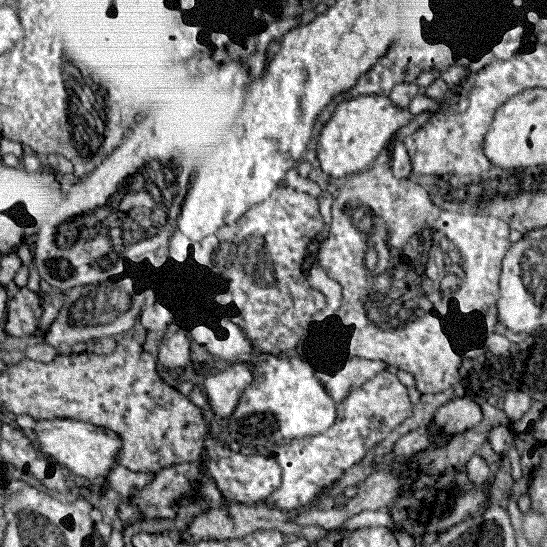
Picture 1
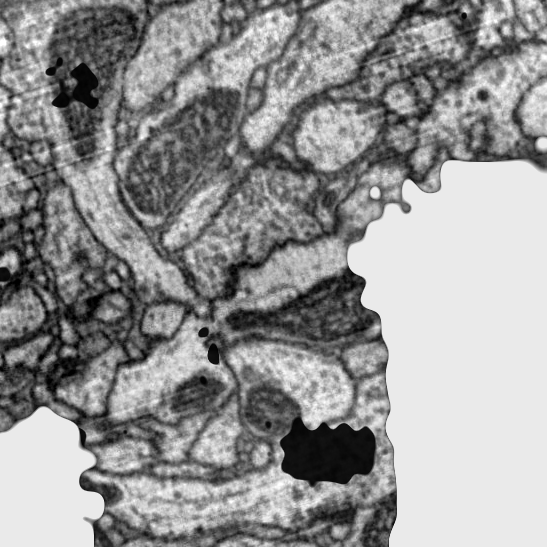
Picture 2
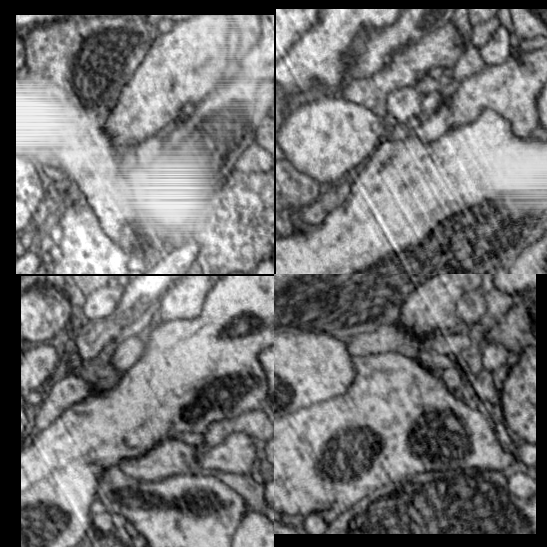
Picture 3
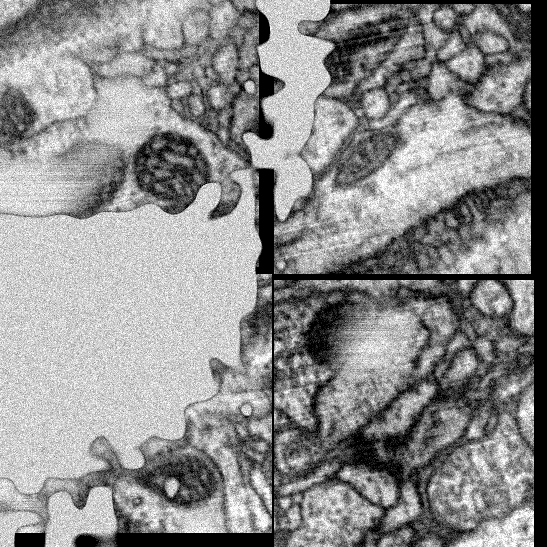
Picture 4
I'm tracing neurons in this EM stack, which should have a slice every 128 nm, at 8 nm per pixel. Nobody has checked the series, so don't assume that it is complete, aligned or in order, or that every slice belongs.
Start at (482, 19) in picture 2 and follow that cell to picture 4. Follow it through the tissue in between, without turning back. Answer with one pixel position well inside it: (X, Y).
(469, 66)

